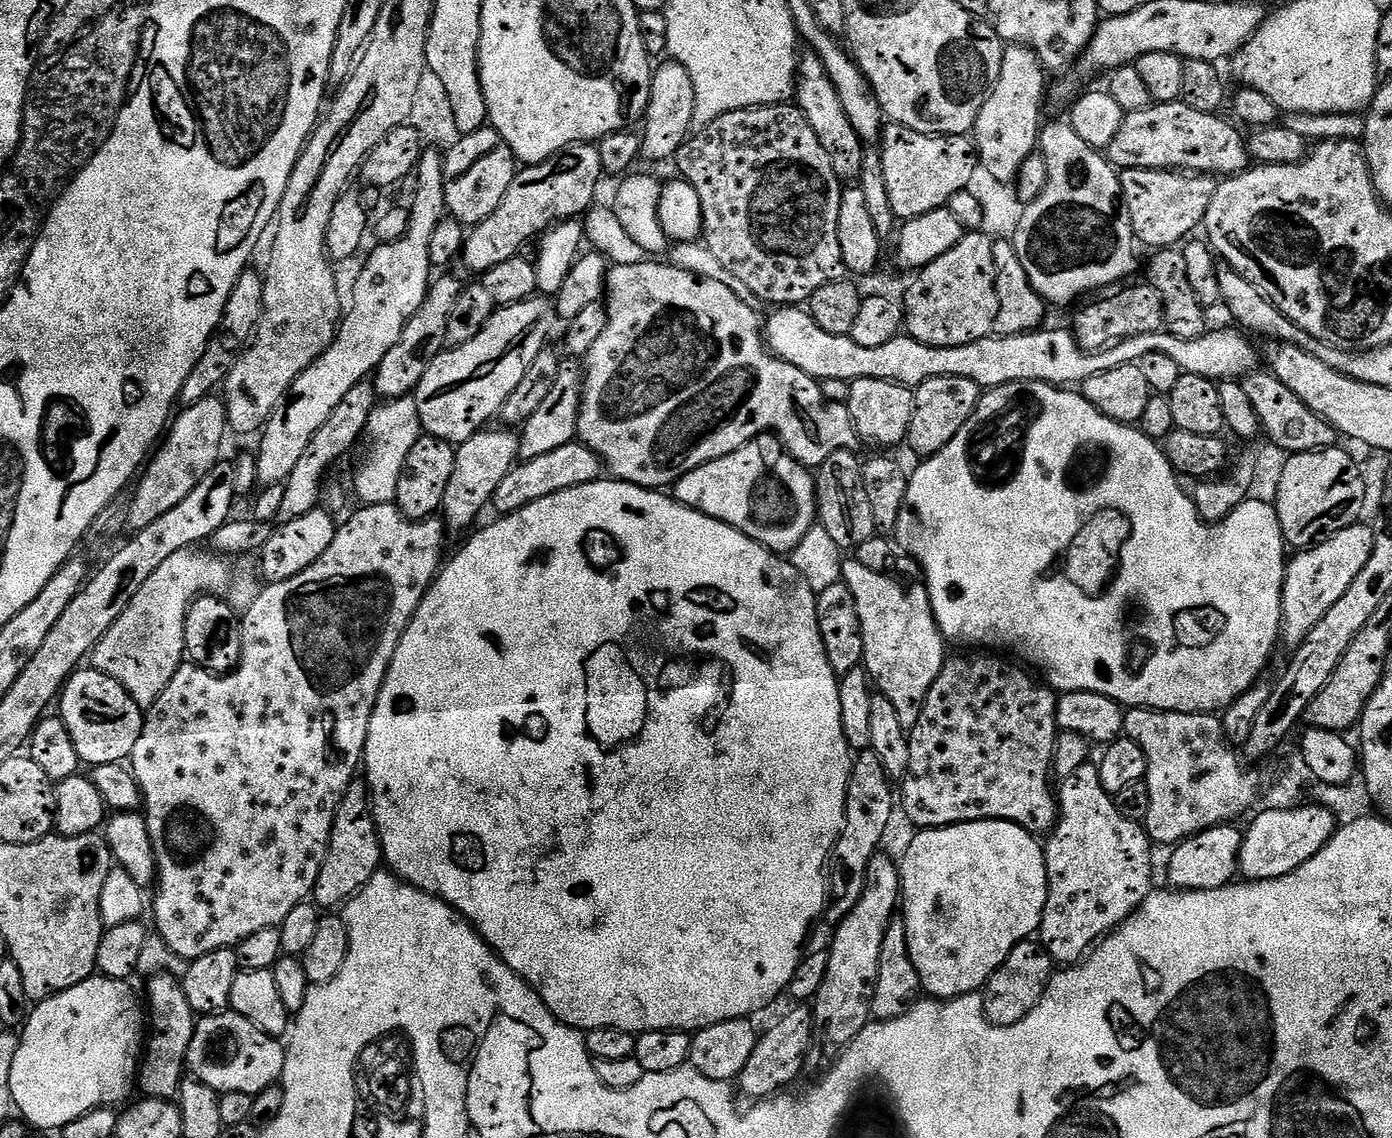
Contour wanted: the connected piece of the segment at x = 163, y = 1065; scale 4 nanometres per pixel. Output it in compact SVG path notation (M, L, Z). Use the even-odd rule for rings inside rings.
M162 972L158 976L147 977L148 1000L146 996L146 1012L150 1017L150 1035L146 1040L146 1059L138 1069L138 1088L145 1097L150 1100L171 1100L177 1099L180 1085L186 1079L186 1057L190 1050L190 1038L196 1033L197 1013L193 1012L190 1002L186 998L186 990L183 983L177 977L171 976L168 972Z

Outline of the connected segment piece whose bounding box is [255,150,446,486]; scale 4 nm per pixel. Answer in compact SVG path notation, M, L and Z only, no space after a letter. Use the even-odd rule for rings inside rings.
M425 150L420 156L420 161L414 173L416 180L416 193L412 196L412 206L409 211L409 226L403 237L393 244L380 244L376 246L368 256L368 261L364 264L364 269L360 272L360 277L356 280L356 285L352 288L352 309L343 313L342 319L336 329L336 339L332 345L323 352L312 363L312 365L300 375L297 380L286 390L282 402L270 415L259 433L260 452L255 453L256 457L256 478L261 485L284 484L288 475L294 470L298 463L298 458L306 451L306 446L310 445L310 440L314 434L325 426L330 419L342 398L356 384L365 381L375 373L377 366L386 358L390 346L398 342L406 322L422 306L426 298L430 281L434 276L434 269L430 262L430 238L434 235L434 226L444 219L446 209L444 206L444 158L439 151Z

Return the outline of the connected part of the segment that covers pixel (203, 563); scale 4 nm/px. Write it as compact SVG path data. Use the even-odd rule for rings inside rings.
M199 547L178 550L178 554L170 554L146 582L142 582L142 590L130 598L126 610L122 610L120 617L110 626L110 630L97 642L95 648L90 653L91 667L97 668L102 674L114 678L134 698L134 702L141 710L147 710L154 706L156 699L170 686L170 678L182 667L182 657L184 650L184 623L188 617L188 610L192 607L197 596L201 594L224 594L228 588L228 583L232 580L232 572L228 569L229 561L223 555L215 551L200 552Z

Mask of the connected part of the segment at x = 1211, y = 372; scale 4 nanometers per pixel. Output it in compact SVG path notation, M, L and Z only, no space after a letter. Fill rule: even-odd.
M780 306L773 312L776 313L769 318L768 324L766 320L762 328L768 351L776 359L784 360L790 366L798 366L798 370L817 382L830 378L851 382L873 376L875 380L892 380L896 384L918 386L930 378L957 376L970 378L970 382L979 384L984 390L1003 384L1080 386L1086 378L1094 378L1094 374L1114 370L1123 364L1137 363L1146 358L1146 354L1155 352L1174 358L1181 373L1223 382L1243 378L1248 373L1257 371L1259 364L1256 363L1262 360L1261 353L1259 356L1255 346L1247 340L1249 337L1235 327L1224 328L1221 332L1209 330L1204 335L1189 340L1178 338L1167 330L1138 334L1103 348L1100 352L1089 352L1087 348L1081 348L1067 327L1052 328L1049 332L1021 332L1018 336L993 334L984 340L953 348L931 348L907 334L901 334L886 342L886 346L867 348L858 346L851 335L826 334L826 330L819 328L807 311L799 307Z

